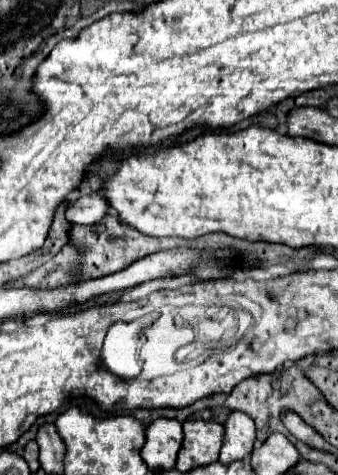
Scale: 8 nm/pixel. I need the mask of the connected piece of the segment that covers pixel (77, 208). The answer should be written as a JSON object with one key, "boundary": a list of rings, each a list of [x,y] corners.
{"boundary":[[[100,192],[90,196],[80,196],[76,202],[68,204],[66,220],[70,224],[96,224],[108,214],[108,204]]]}

